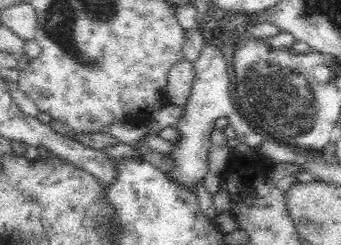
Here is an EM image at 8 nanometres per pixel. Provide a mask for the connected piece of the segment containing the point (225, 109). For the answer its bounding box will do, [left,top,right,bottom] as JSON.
[167,21,263,192]

